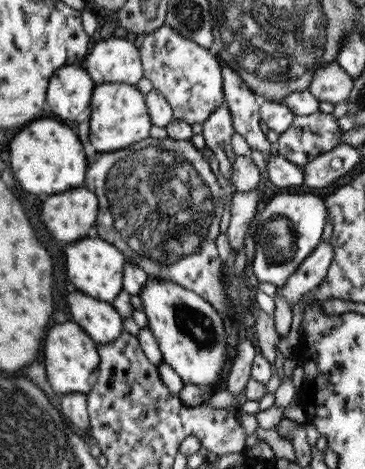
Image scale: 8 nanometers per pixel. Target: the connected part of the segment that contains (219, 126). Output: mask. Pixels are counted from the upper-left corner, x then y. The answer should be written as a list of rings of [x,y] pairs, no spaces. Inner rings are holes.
[[[224,104],[201,123],[201,133],[205,143],[205,149],[212,153],[218,161],[218,173],[226,179],[234,161],[235,155],[230,147],[230,136],[235,131],[232,129],[232,117]]]

